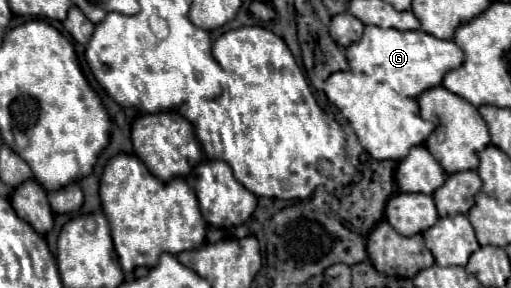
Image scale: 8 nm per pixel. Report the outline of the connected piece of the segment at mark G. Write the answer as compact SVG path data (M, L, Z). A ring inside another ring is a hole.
M365 26L361 42L355 42L351 48L347 48L347 62L355 72L389 84L397 94L417 98L427 88L439 86L449 70L463 64L463 50L453 40L439 40L423 30L401 32L395 28Z

